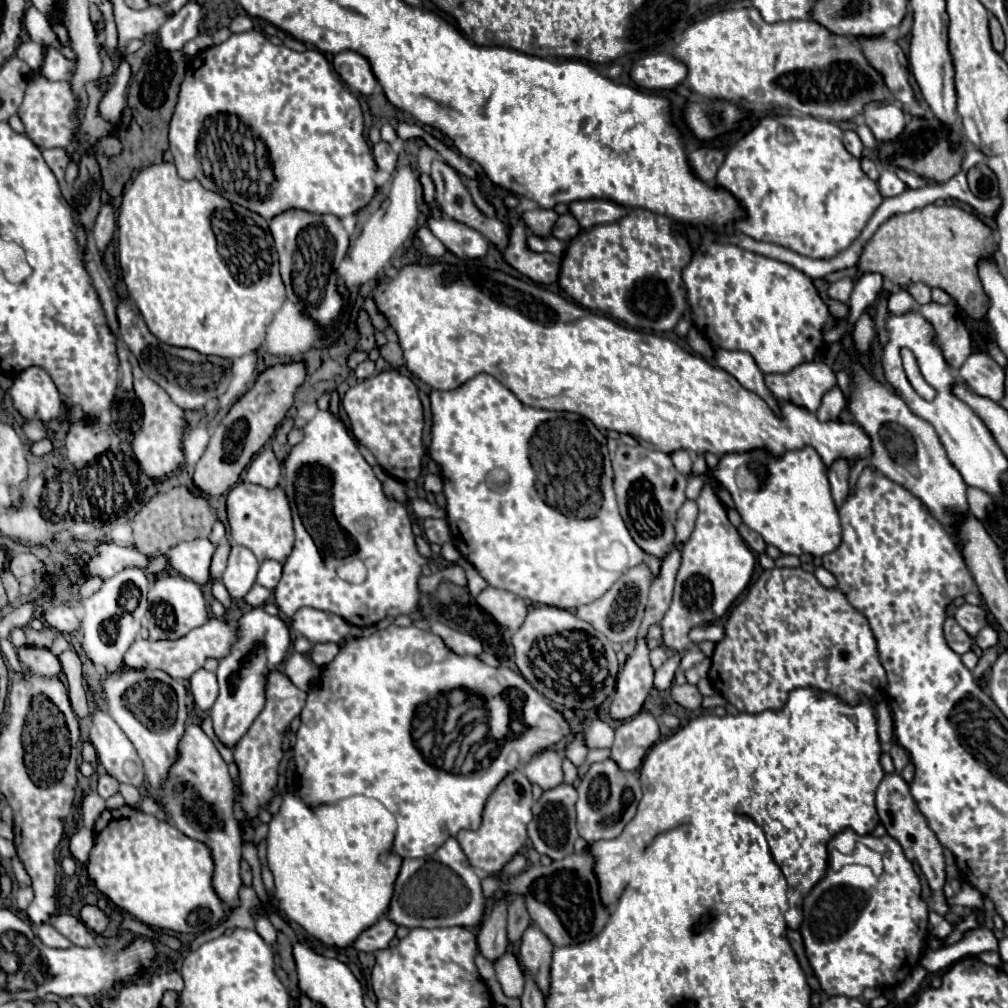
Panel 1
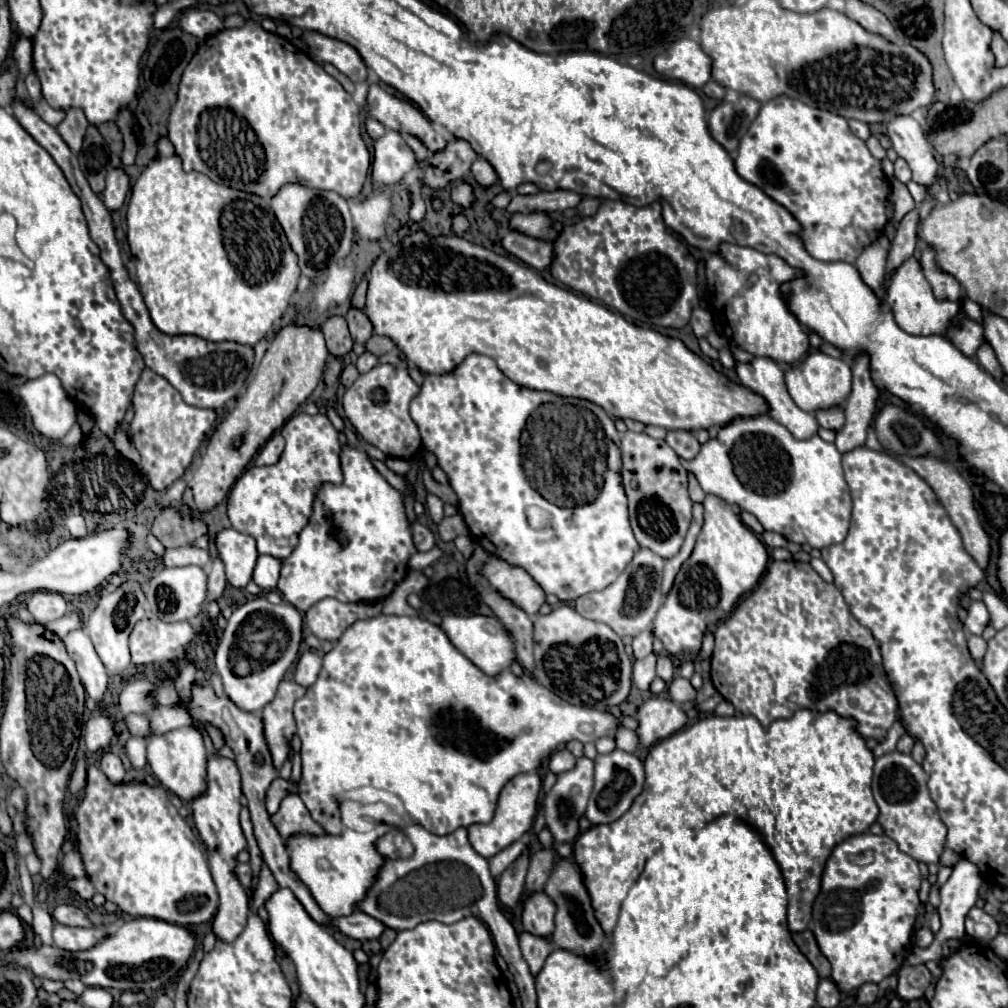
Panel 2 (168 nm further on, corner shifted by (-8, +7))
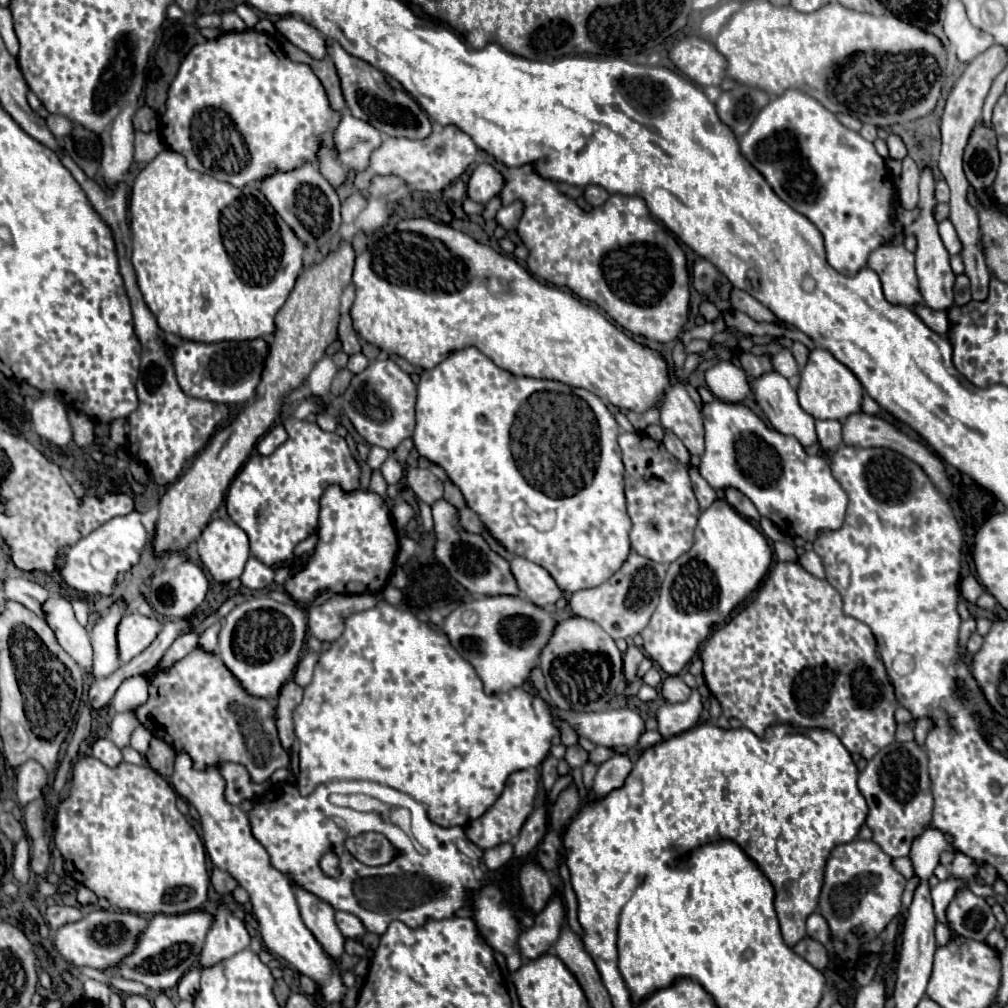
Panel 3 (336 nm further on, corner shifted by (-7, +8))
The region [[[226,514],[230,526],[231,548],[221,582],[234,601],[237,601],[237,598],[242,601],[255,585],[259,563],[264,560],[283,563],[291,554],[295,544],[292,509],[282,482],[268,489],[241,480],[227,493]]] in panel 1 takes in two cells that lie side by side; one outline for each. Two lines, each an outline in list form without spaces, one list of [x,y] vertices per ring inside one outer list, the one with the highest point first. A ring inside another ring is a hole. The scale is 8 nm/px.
[[[245,480],[239,481],[227,493],[226,514],[231,543],[249,548],[259,563],[264,560],[277,560],[283,563],[291,554],[295,544],[293,516],[282,482],[268,489]]]
[[[231,543],[227,567],[221,582],[228,589],[229,596],[242,601],[247,592],[255,585],[259,562],[249,548]]]

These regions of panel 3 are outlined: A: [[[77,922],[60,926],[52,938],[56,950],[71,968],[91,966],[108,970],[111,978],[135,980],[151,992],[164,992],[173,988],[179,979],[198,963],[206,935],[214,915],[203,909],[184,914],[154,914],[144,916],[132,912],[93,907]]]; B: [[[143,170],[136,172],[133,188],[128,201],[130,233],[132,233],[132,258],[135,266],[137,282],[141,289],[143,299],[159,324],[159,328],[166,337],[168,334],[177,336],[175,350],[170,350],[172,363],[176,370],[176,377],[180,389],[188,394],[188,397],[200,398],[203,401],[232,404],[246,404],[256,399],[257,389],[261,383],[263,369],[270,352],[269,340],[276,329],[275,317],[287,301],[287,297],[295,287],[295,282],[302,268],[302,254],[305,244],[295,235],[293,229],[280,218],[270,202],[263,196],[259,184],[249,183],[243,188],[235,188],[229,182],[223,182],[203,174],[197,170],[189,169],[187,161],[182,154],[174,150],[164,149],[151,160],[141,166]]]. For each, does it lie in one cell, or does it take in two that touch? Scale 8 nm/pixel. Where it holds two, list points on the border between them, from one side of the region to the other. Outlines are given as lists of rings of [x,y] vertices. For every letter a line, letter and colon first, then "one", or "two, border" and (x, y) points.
A: two, border (149, 916), (146, 927), (138, 935), (134, 949), (110, 973)
B: two, border (267, 338), (261, 336), (252, 339), (216, 342), (201, 342), (188, 339), (177, 340)

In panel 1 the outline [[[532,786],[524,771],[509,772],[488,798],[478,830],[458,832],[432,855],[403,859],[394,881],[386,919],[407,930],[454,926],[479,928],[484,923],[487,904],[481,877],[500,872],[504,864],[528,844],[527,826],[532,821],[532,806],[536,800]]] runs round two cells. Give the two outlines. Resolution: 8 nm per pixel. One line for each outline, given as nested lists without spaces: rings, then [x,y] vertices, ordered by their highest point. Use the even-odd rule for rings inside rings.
[[[524,771],[509,772],[495,788],[485,804],[478,830],[462,830],[455,836],[470,865],[483,875],[495,875],[514,854],[524,850],[528,844],[527,826],[532,821],[532,806],[536,800],[532,786]]]
[[[455,837],[448,838],[432,855],[403,859],[385,917],[397,927],[404,926],[407,930],[454,926],[479,928],[484,923],[487,904],[481,886],[482,876],[470,865],[461,843]]]

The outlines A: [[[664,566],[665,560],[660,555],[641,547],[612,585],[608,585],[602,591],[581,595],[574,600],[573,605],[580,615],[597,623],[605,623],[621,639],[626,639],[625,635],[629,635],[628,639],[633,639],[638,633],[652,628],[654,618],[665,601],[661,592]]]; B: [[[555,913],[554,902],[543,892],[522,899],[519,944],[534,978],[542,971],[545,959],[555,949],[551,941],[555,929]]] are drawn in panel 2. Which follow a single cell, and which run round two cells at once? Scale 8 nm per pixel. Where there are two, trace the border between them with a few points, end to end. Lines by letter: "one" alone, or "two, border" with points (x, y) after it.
A: one
B: two, border (521, 931), (536, 935), (550, 938)

